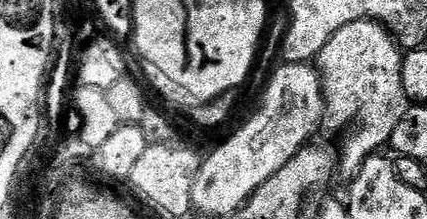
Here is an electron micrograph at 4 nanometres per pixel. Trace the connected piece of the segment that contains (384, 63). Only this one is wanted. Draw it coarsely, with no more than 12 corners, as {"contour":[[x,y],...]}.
{"contour":[[381,22],[344,24],[318,53],[321,129],[350,135],[354,179],[408,99]]}

